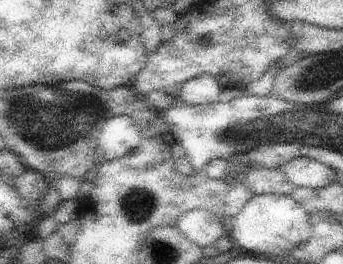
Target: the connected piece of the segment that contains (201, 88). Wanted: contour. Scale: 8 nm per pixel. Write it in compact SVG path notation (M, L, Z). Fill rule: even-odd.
M200 74L183 84L177 98L188 105L208 105L219 101L222 93L219 81L210 74Z

